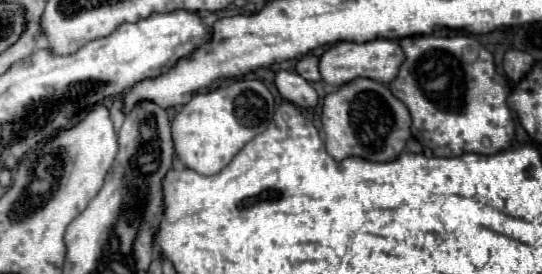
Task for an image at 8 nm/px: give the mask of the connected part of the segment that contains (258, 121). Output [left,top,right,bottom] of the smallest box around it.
[172,80,274,174]

